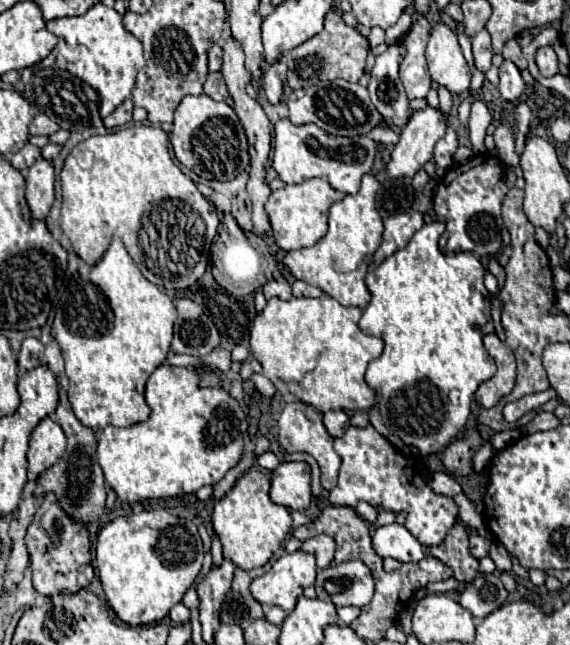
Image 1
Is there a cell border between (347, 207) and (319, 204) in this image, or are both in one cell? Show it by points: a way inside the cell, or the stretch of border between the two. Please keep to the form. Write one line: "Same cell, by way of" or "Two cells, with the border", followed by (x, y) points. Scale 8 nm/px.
Two cells, with the border (283, 253), (312, 247), (321, 237), (324, 237), (328, 229), (327, 213), (331, 205), (335, 201), (340, 201), (345, 197), (345, 194)

